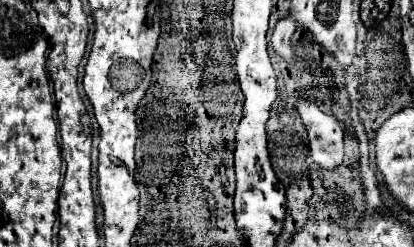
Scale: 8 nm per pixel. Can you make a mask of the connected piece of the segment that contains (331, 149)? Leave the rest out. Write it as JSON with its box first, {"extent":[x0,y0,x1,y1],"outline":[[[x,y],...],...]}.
{"extent":[297,90,343,168],"outline":[[[307,90],[299,92],[297,112],[309,132],[311,158],[321,168],[337,168],[343,160],[343,130],[339,122],[333,116],[321,112]]]}

